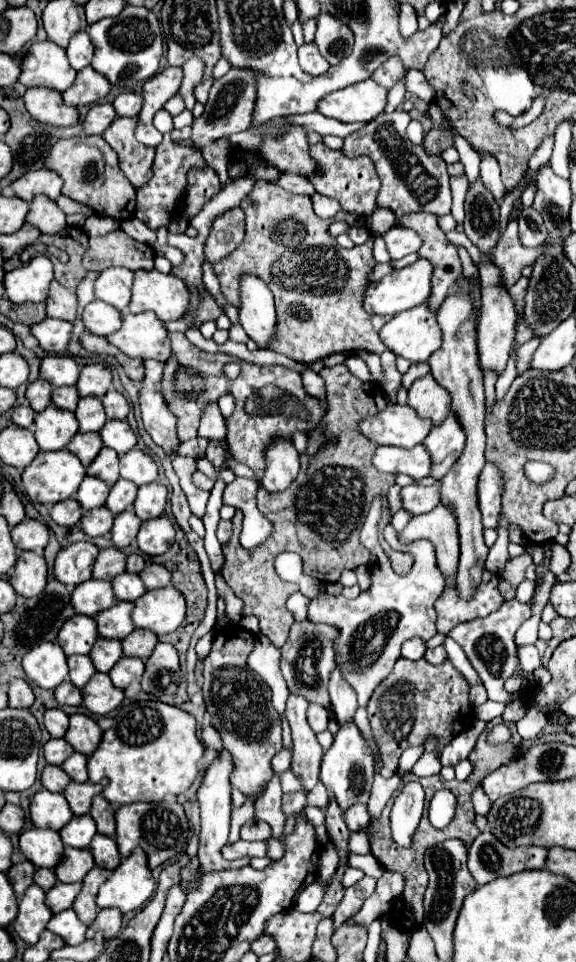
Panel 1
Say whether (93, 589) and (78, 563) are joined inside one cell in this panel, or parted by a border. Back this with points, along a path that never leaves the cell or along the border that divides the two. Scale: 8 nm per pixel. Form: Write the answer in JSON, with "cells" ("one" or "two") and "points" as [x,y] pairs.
{"cells":"two","points":[[71,590],[75,589],[79,584],[82,584],[83,582],[87,582],[87,580],[92,579]]}

